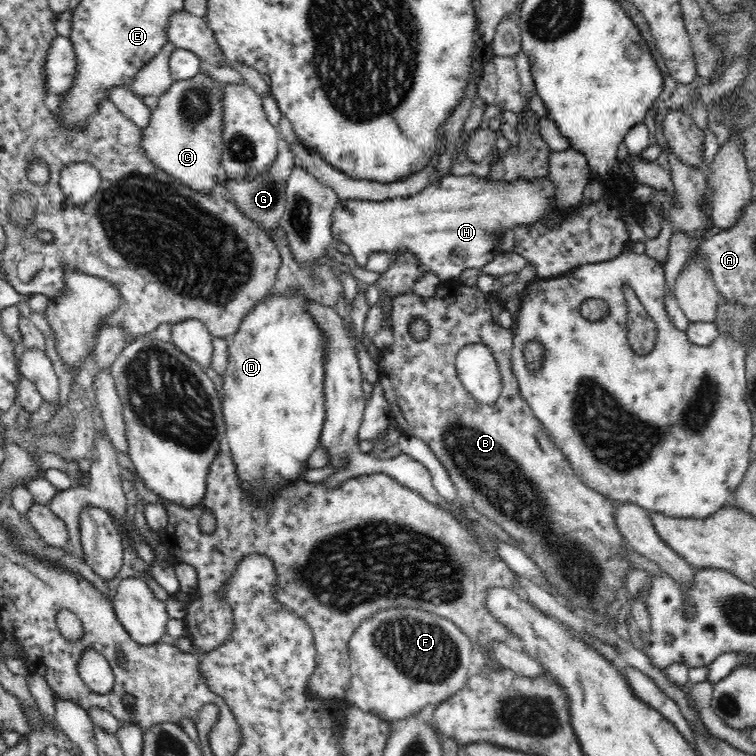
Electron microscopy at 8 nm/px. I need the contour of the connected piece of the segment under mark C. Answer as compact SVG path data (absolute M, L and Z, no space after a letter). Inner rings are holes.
M204 72L188 80L173 81L172 86L159 96L150 124L143 129L143 145L148 159L193 191L213 190L216 176L222 173L224 87L224 83Z

